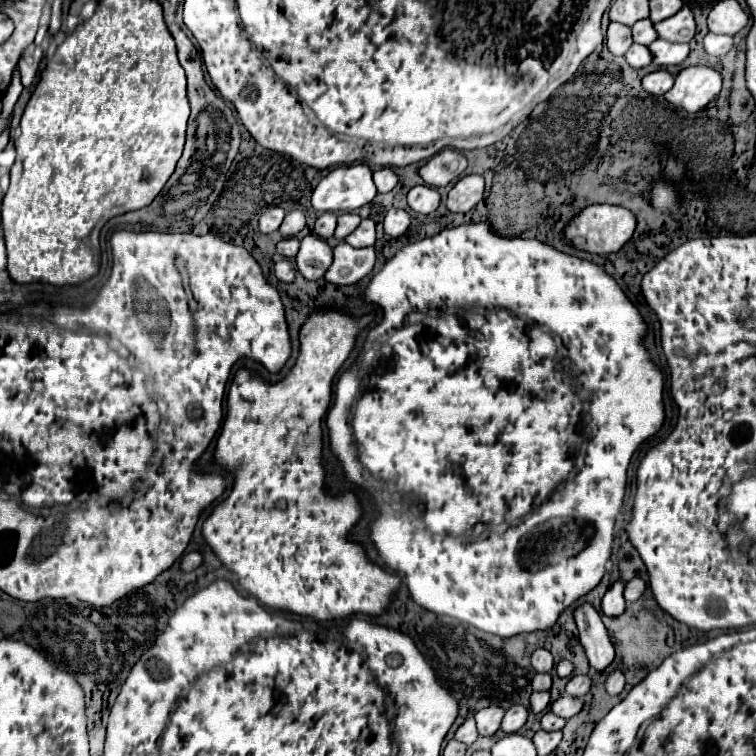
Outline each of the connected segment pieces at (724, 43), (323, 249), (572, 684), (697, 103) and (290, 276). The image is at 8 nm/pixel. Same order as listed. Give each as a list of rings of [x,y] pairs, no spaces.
[[[708,33],[704,37],[704,51],[712,57],[724,57],[730,49],[732,49],[732,37],[730,35]]]
[[[308,235],[302,239],[300,251],[296,255],[296,267],[306,279],[322,279],[332,263],[330,245],[318,235]]]
[[[574,675],[570,677],[566,685],[566,695],[570,697],[584,697],[590,689],[590,677],[588,675]]]
[[[686,67],[676,75],[674,87],[664,95],[664,99],[688,113],[696,113],[708,107],[720,93],[722,77],[712,67]]]
[[[282,259],[282,261],[278,261],[278,263],[274,265],[274,273],[276,273],[276,277],[278,277],[280,281],[290,283],[290,281],[294,281],[296,269],[294,269],[294,263],[292,263],[290,259]]]

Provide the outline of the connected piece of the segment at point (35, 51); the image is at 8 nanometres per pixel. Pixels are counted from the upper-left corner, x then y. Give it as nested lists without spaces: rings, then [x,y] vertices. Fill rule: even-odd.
[[[30,45],[22,57],[20,57],[20,71],[34,71],[34,79],[40,73],[40,61],[44,57],[44,51],[36,45]]]

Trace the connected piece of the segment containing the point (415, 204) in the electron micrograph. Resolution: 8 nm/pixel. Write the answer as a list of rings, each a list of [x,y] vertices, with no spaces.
[[[416,185],[408,193],[408,205],[412,211],[428,215],[440,205],[440,193],[428,185]]]

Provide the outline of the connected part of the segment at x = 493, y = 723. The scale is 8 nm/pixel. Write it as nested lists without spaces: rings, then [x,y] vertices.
[[[492,705],[492,707],[478,711],[478,715],[476,715],[478,733],[480,735],[494,735],[500,729],[502,717],[504,717],[504,709],[498,705]]]

